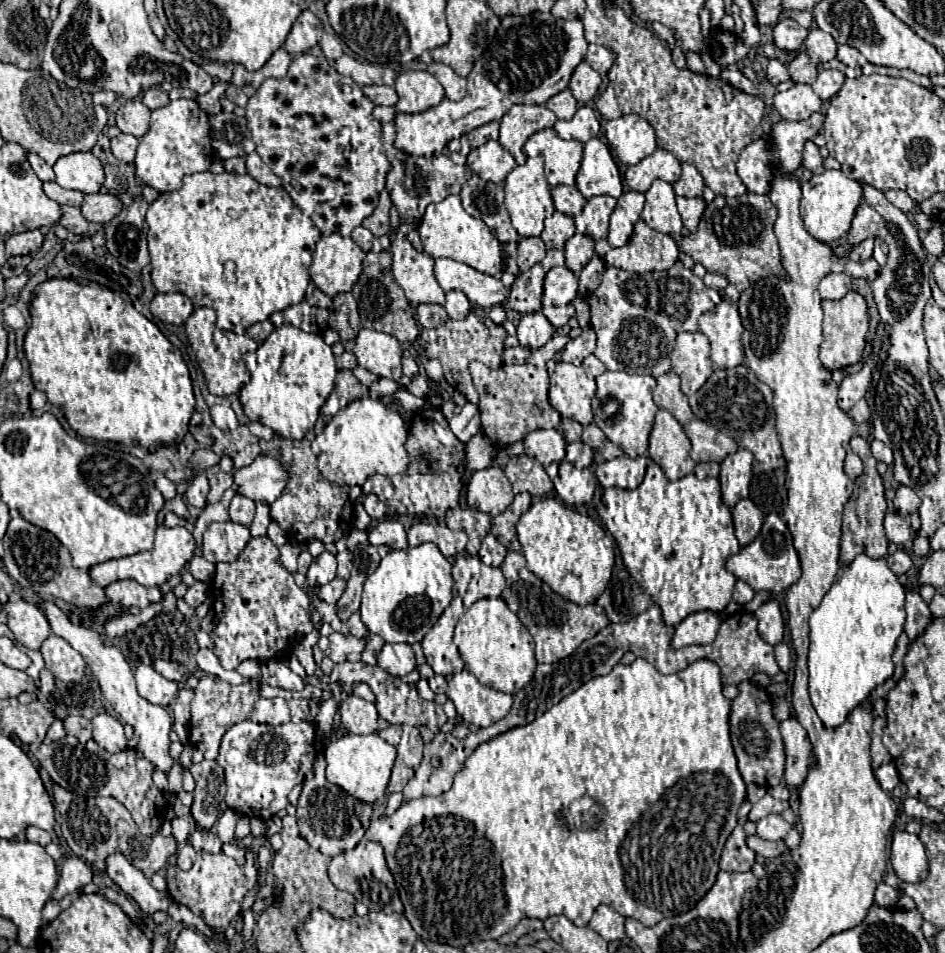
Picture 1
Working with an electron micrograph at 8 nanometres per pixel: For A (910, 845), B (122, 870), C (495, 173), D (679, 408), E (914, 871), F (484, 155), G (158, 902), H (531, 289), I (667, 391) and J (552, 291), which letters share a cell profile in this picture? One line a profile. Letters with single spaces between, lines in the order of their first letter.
A E
B G
C F
D I
H
J

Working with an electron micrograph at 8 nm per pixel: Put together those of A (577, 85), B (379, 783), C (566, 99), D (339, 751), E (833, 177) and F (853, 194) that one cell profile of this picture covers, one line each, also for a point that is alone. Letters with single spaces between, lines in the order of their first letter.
A
B D
C
E F

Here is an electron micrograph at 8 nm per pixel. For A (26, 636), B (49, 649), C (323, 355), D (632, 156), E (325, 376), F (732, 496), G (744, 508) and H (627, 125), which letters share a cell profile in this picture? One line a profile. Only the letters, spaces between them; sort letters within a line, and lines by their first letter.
A
B
C E
D H
F
G

